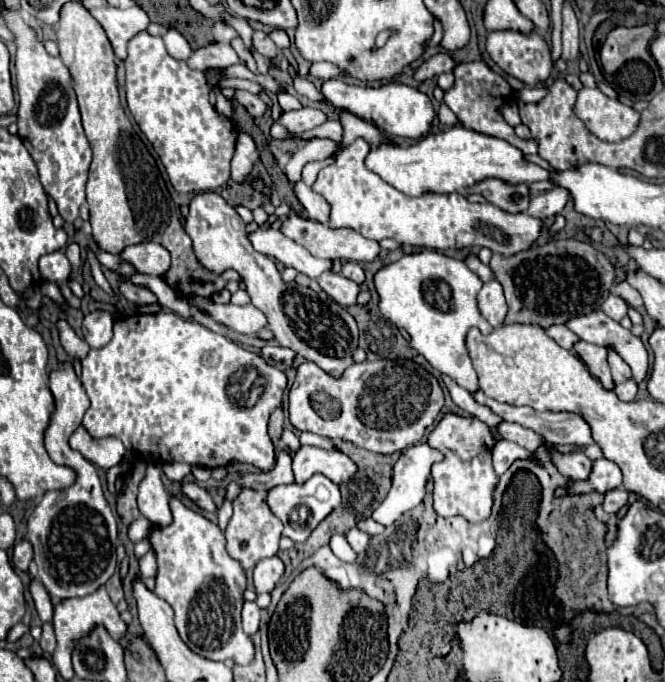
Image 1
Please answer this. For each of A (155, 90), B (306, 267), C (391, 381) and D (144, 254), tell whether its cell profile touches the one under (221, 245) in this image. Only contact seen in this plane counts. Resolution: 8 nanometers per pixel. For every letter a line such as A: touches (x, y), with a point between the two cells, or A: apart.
A: touches (205, 190)
B: touches (260, 252)
C: touches (327, 372)
D: apart

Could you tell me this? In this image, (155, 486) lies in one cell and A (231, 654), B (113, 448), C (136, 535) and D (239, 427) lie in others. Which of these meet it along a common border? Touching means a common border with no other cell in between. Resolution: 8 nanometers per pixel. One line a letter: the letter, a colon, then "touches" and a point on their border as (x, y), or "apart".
A: touches (170, 512)
B: apart
C: touches (147, 519)
D: touches (154, 462)

